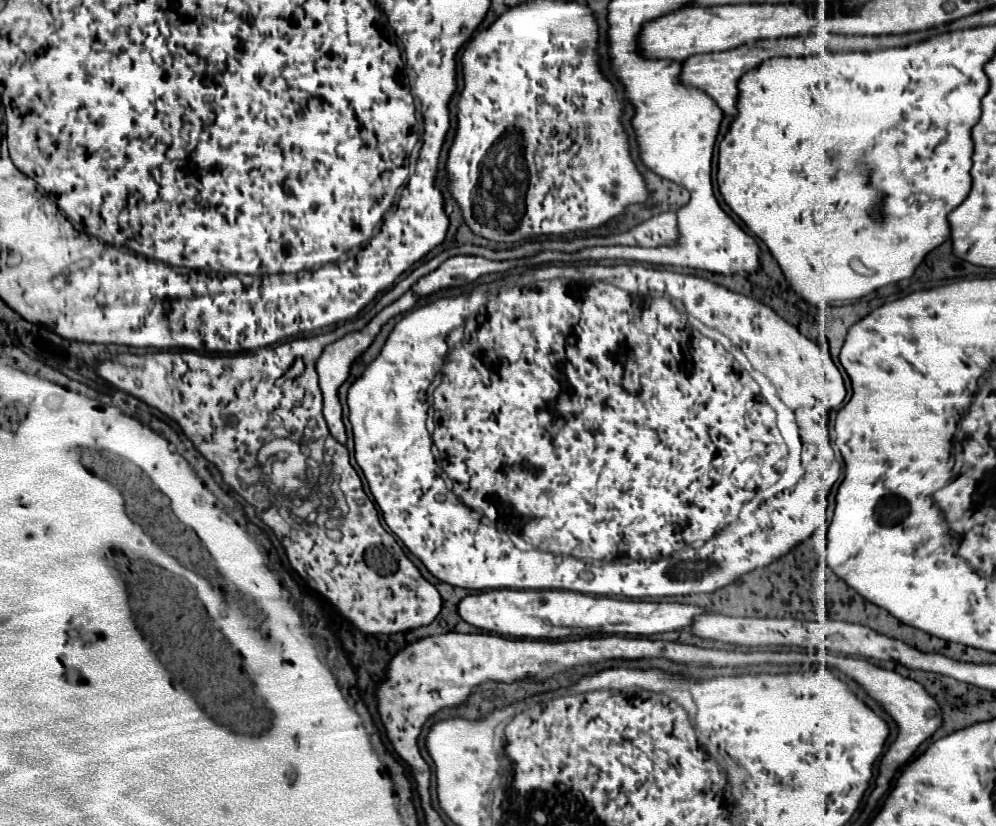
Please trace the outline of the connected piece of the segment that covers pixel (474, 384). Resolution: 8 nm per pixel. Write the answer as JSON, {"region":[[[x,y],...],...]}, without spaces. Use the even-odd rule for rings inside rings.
{"region":[[[640,263],[612,265],[612,267],[588,265],[584,269],[584,273],[588,279],[598,279],[598,281],[574,281],[568,277],[558,277],[558,279],[550,279],[550,281],[536,281],[531,285],[531,280],[526,279],[527,282],[524,282],[525,279],[522,275],[518,275],[521,280],[518,284],[517,276],[512,275],[504,277],[500,281],[498,290],[484,285],[484,297],[490,293],[486,297],[486,305],[482,307],[486,321],[480,325],[466,323],[464,339],[460,343],[456,343],[454,349],[450,349],[450,351],[446,345],[446,335],[452,327],[460,327],[460,323],[465,322],[462,307],[464,307],[467,297],[464,295],[442,297],[438,301],[416,307],[416,309],[408,311],[394,325],[380,355],[350,385],[348,407],[350,407],[350,423],[354,429],[354,443],[356,443],[356,463],[364,471],[368,487],[382,511],[384,523],[410,549],[410,553],[416,555],[436,579],[456,585],[456,587],[464,587],[464,589],[476,589],[476,591],[502,589],[502,587],[506,587],[506,589],[564,589],[592,595],[644,599],[644,597],[674,597],[674,595],[692,595],[692,593],[712,593],[716,589],[722,589],[722,587],[738,581],[744,573],[750,573],[754,569],[762,569],[762,567],[778,561],[780,557],[790,553],[798,543],[806,541],[816,529],[820,529],[820,525],[824,523],[824,517],[826,517],[828,491],[832,489],[832,485],[836,483],[836,479],[840,477],[840,471],[842,471],[840,465],[836,463],[834,451],[830,447],[828,429],[826,429],[826,423],[828,423],[826,413],[842,405],[842,401],[846,397],[846,387],[844,387],[842,375],[840,375],[838,367],[834,365],[830,353],[826,349],[822,349],[818,343],[806,339],[794,325],[786,323],[770,307],[762,305],[760,301],[756,301],[752,297],[734,293],[722,285],[716,285],[706,277],[680,275],[680,273],[674,273],[673,270],[667,268],[656,269]],[[672,299],[678,299],[682,303],[682,307],[688,309],[688,315],[694,315],[700,321],[718,327],[726,335],[732,335],[732,343],[744,351],[744,355],[750,359],[754,369],[764,373],[774,383],[780,399],[792,411],[796,411],[796,417],[800,423],[802,463],[804,463],[806,475],[802,477],[802,481],[796,487],[780,493],[780,497],[767,496],[766,501],[762,501],[756,509],[741,508],[737,518],[738,505],[746,505],[748,501],[752,501],[755,494],[761,491],[765,493],[770,485],[774,485],[780,479],[780,475],[786,469],[786,461],[788,461],[788,445],[784,443],[784,439],[776,427],[776,411],[762,397],[760,385],[750,377],[750,373],[746,369],[742,369],[742,365],[732,357],[732,353],[728,353],[720,343],[716,343],[716,341],[704,337],[700,331],[692,329],[688,323],[688,315],[684,311],[676,309]],[[438,373],[442,373],[442,383],[432,393],[436,429],[430,439],[430,435],[426,431],[426,417],[428,417],[426,389],[428,389],[430,381],[434,379],[434,375],[438,375]],[[432,441],[440,451],[440,467],[442,469],[436,465],[436,459],[432,455]],[[442,471],[454,481],[452,491],[448,491],[444,487],[444,479],[440,479]],[[480,503],[496,503],[496,511],[500,511],[500,519],[508,519],[508,523],[516,523],[516,527],[520,527],[520,537],[526,539],[536,549],[534,551],[520,551],[514,547],[514,543],[508,539],[506,533],[498,533],[494,527],[484,525],[480,521],[480,517],[484,517],[484,513],[480,511]],[[694,541],[704,541],[704,545],[700,549],[692,549],[690,543],[694,543]]]}

